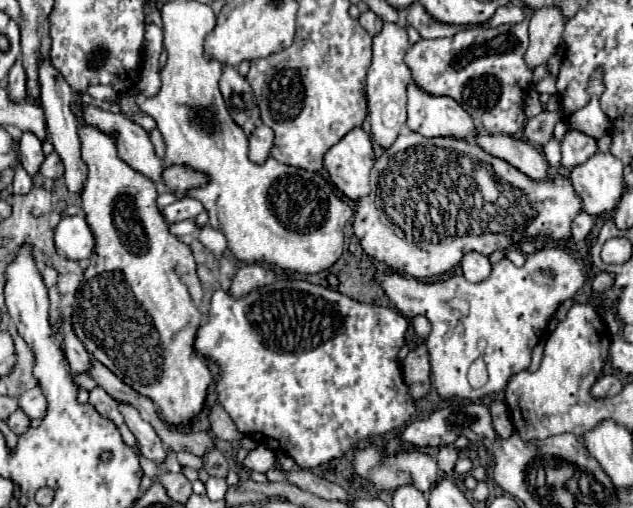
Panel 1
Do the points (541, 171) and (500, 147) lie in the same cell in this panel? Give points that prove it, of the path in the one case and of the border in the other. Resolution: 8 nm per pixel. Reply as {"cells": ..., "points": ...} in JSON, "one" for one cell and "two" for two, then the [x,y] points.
{"cells":"one","points":[[515,159]]}

